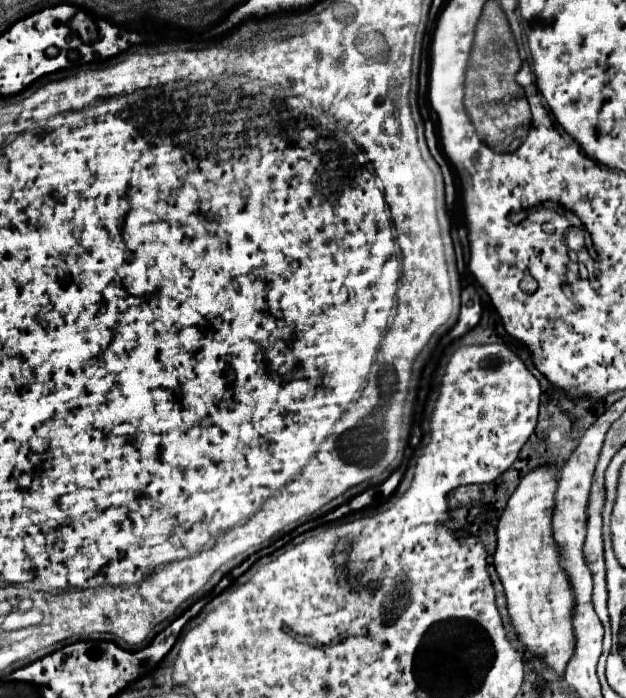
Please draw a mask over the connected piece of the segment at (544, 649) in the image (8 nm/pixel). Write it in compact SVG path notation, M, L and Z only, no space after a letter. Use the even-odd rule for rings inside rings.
M537 467L525 475L511 495L499 525L495 569L505 587L507 607L523 645L539 655L557 675L563 675L573 657L573 607L575 597L565 571L559 565L559 545L553 541L551 517L557 491L557 467Z

